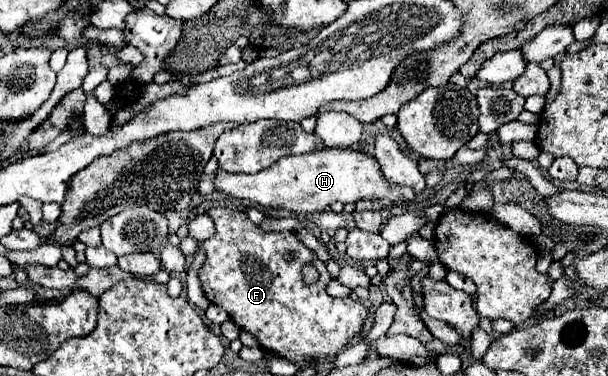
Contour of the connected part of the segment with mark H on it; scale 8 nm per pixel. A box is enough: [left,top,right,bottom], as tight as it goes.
[214,148,414,214]

